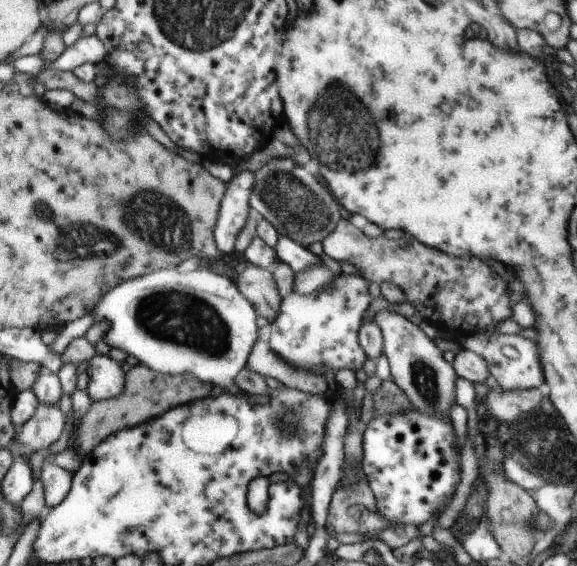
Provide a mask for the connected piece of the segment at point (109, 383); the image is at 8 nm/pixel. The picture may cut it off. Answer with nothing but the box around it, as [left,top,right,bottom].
[84,355,127,401]

